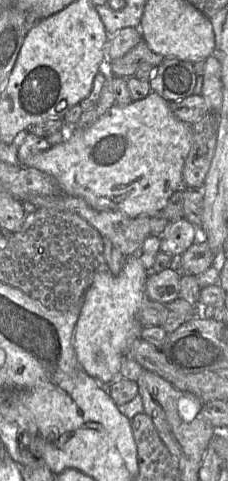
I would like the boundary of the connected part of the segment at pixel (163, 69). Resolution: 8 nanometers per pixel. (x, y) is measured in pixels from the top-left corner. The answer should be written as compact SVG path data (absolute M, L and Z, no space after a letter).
M167 57L157 66L150 85L166 101L177 102L194 94L196 80L194 63Z

